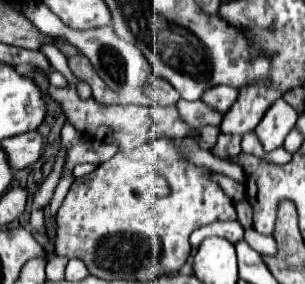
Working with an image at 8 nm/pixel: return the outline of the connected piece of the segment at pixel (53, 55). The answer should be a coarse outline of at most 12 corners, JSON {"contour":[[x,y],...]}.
{"contour":[[45,45],[41,51],[68,83],[79,80],[67,67],[65,55],[55,45]]}

